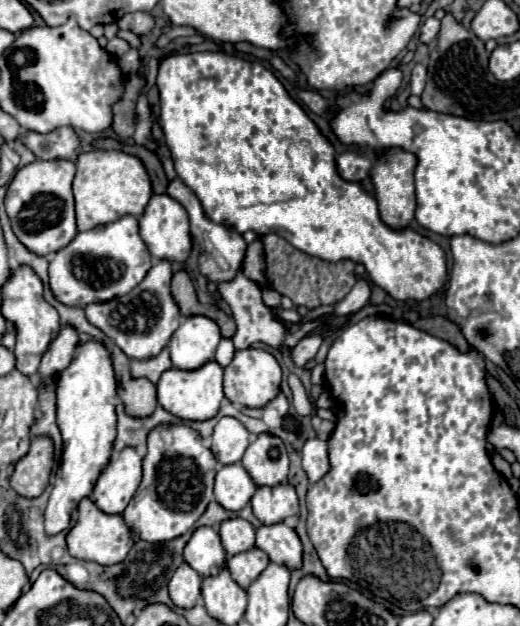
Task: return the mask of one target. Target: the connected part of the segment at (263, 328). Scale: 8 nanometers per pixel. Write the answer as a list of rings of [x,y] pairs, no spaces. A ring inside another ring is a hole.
[[[239,272],[233,282],[223,282],[219,284],[219,292],[223,296],[223,300],[229,304],[231,312],[233,312],[233,320],[237,322],[237,332],[233,336],[233,344],[235,344],[235,350],[241,350],[241,348],[249,348],[253,342],[265,342],[273,348],[281,348],[283,346],[283,338],[287,334],[287,328],[283,326],[281,320],[275,318],[273,310],[269,306],[263,304],[261,300],[261,290],[259,286],[245,278],[243,272]]]

